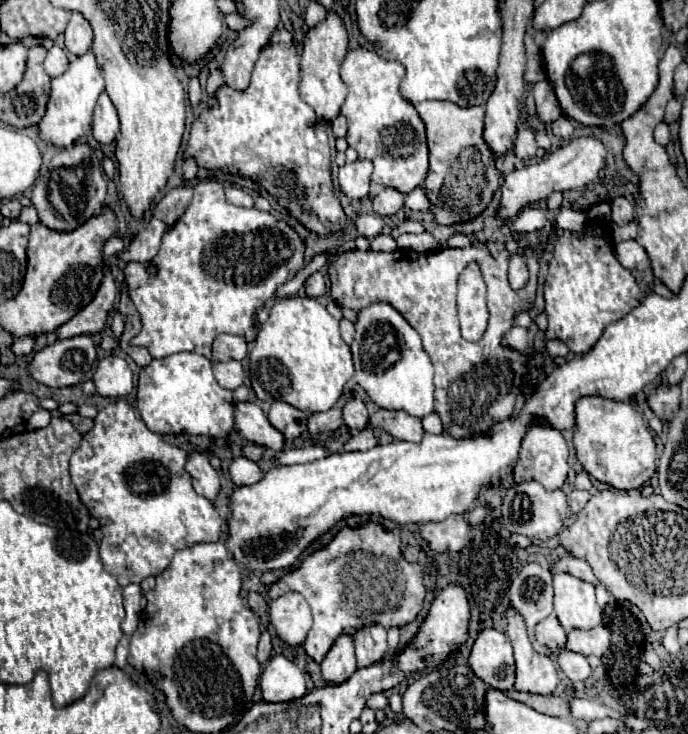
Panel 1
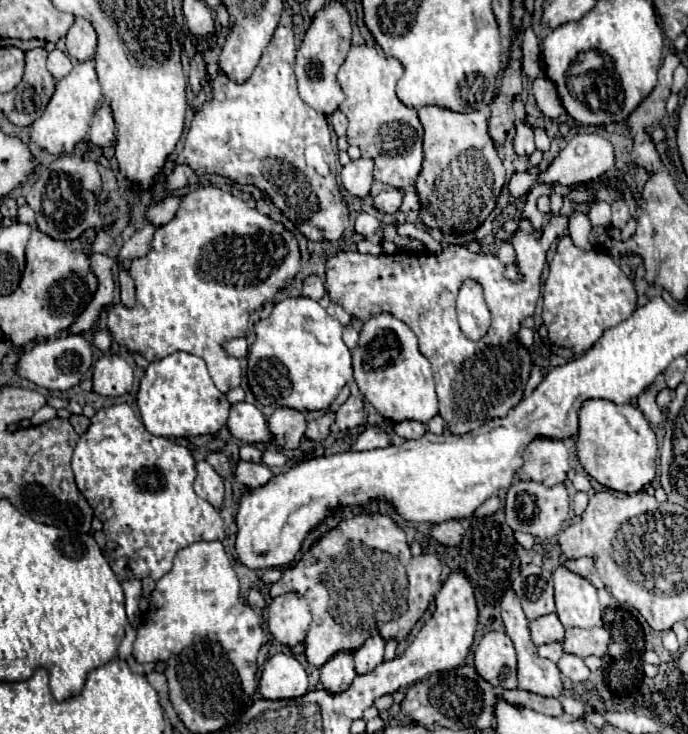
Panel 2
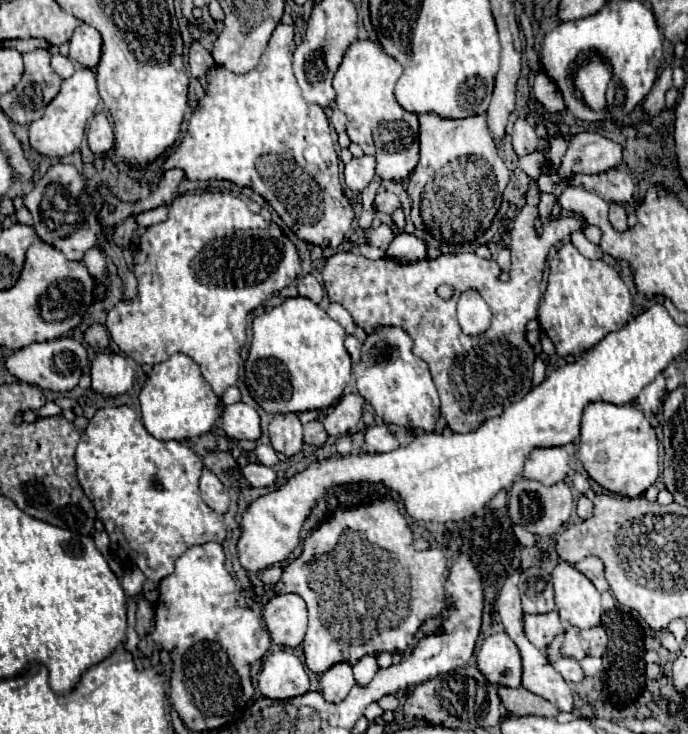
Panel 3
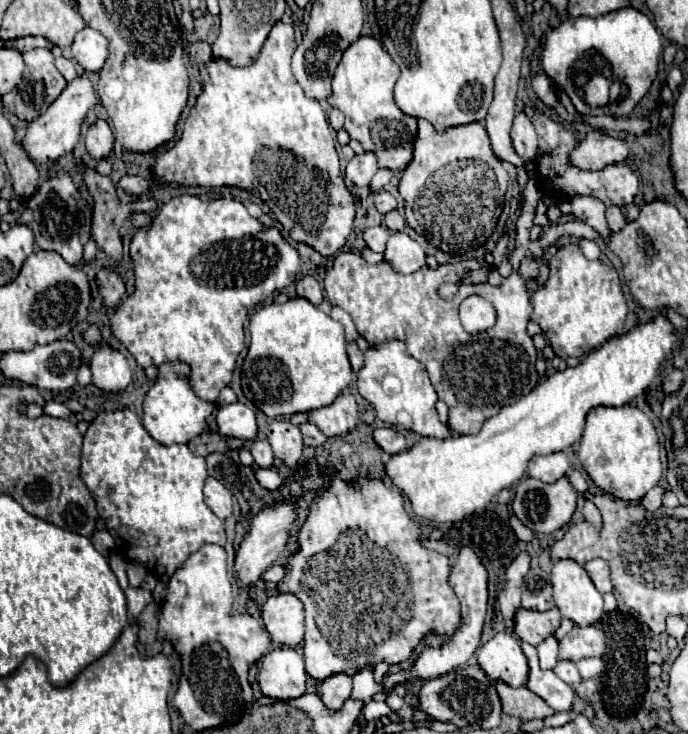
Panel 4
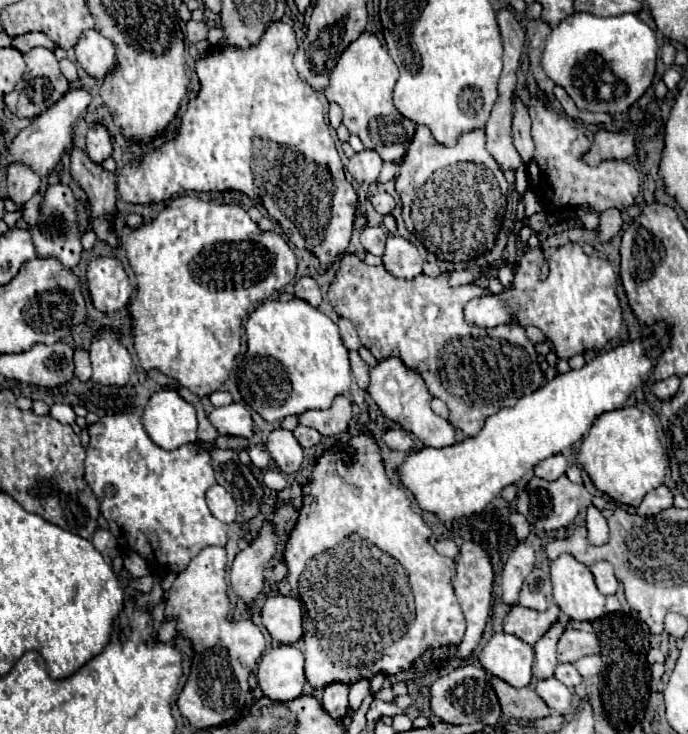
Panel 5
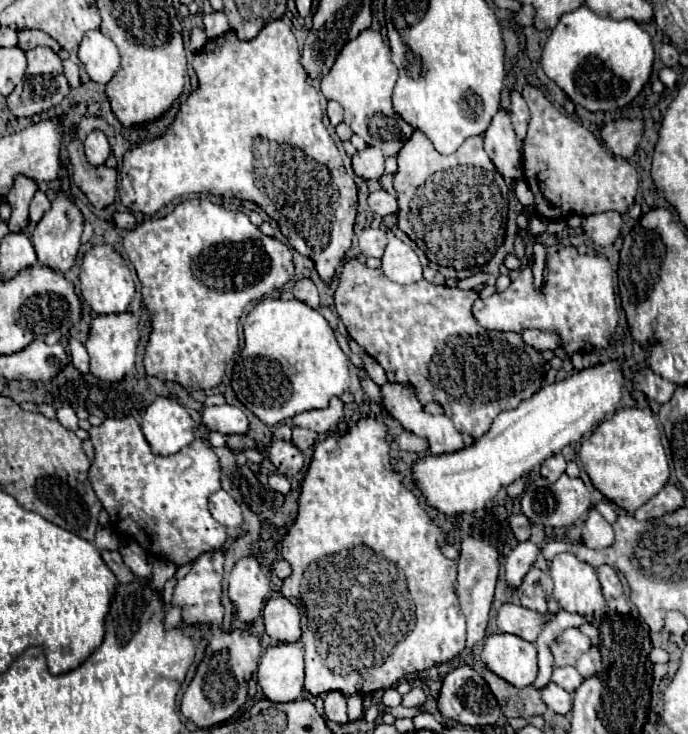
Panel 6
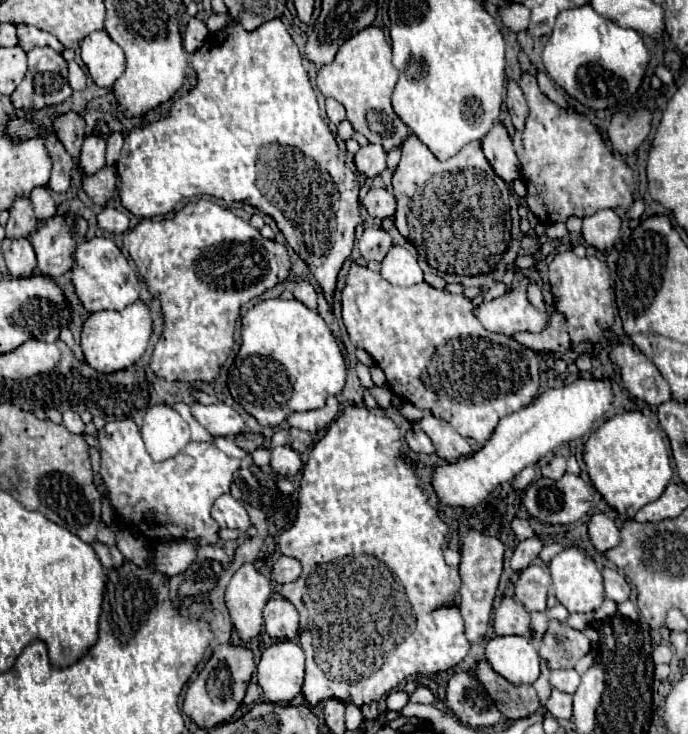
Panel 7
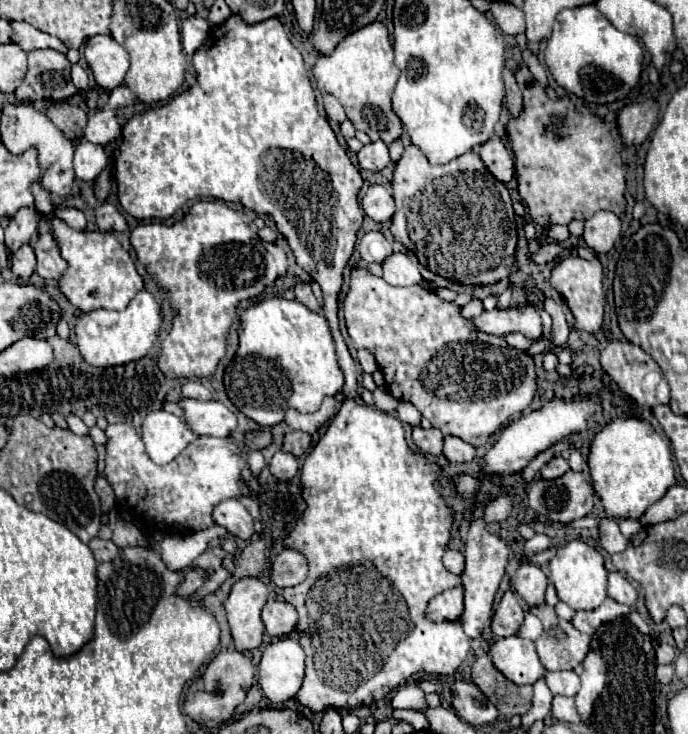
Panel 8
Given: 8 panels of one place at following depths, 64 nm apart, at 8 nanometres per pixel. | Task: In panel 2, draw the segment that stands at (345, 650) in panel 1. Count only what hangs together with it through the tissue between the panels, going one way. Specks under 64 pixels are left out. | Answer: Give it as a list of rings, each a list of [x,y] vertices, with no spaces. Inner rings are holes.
[[[350,650],[336,652],[322,668],[320,668],[320,682],[328,692],[344,692],[348,684],[352,684],[356,672],[354,672],[354,660]]]

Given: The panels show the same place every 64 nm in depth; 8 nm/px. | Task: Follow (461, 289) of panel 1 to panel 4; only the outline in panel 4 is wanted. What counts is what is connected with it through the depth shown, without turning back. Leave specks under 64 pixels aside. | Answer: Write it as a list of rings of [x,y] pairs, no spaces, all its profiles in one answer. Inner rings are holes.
[[[468,296],[460,304],[460,322],[468,334],[478,334],[492,328],[496,322],[496,312],[488,300],[480,296]]]

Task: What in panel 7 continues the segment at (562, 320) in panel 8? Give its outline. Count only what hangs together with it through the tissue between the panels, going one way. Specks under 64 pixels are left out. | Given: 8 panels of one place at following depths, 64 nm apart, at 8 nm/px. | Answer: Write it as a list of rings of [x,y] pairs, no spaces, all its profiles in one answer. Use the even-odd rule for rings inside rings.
[[[552,312],[550,326],[534,336],[514,336],[516,342],[536,350],[536,352],[566,352],[570,348],[570,338],[564,330],[560,312]]]

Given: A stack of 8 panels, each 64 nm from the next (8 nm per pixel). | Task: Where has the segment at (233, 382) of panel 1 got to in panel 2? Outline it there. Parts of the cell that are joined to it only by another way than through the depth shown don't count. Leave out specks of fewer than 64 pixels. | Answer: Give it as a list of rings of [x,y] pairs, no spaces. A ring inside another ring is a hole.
[[[206,186],[184,196],[172,222],[160,226],[154,234],[152,252],[132,260],[128,272],[136,282],[136,306],[124,308],[118,304],[108,308],[108,330],[112,338],[120,346],[140,352],[150,362],[162,360],[166,354],[178,350],[196,354],[206,360],[216,388],[228,392],[240,386],[242,370],[240,360],[224,354],[222,342],[246,336],[250,312],[272,300],[278,290],[294,280],[300,272],[300,250],[296,236],[280,222],[260,214],[256,208],[248,208],[246,202],[220,188]]]

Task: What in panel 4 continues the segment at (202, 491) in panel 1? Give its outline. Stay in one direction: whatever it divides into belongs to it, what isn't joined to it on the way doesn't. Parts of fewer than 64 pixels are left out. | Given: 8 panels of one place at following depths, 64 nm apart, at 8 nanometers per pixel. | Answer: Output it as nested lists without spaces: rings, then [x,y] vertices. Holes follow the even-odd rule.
[[[208,476],[204,482],[204,502],[222,520],[232,514],[232,492],[212,476]]]

